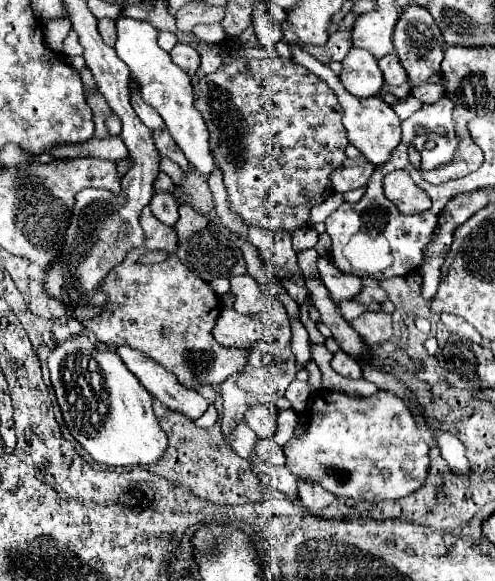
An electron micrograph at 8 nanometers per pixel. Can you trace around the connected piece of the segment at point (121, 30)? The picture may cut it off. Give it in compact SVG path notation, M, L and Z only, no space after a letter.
M119 16L115 20L115 24L117 24L115 52L129 66L131 80L137 82L137 86L141 88L143 100L161 114L167 130L171 132L177 146L183 150L189 164L195 166L195 170L199 174L211 176L211 172L215 170L215 162L213 162L209 142L207 142L209 140L207 126L205 126L201 114L193 106L191 76L185 74L179 66L175 66L173 60L169 58L169 54L159 48L159 44L157 44L159 30L155 30L155 26L151 26L151 22Z

